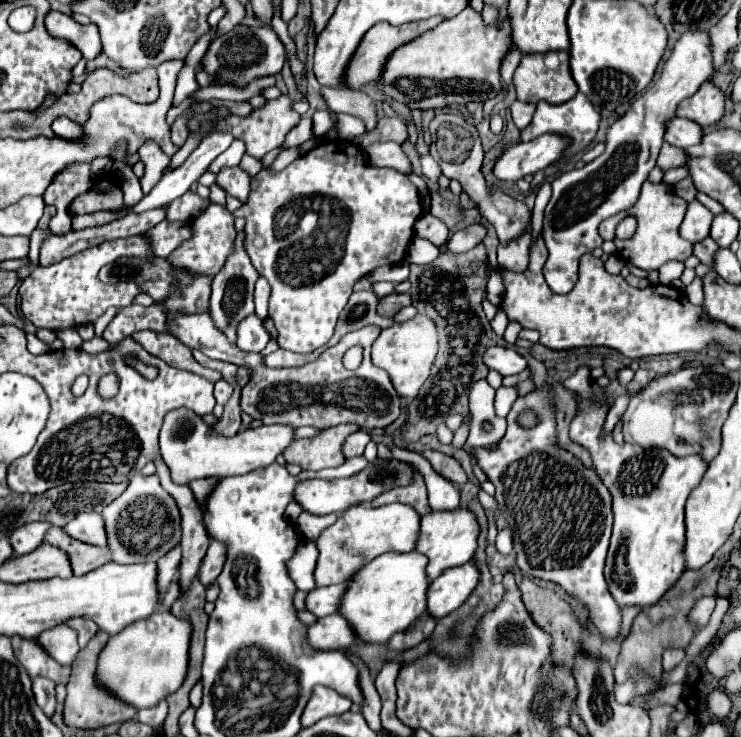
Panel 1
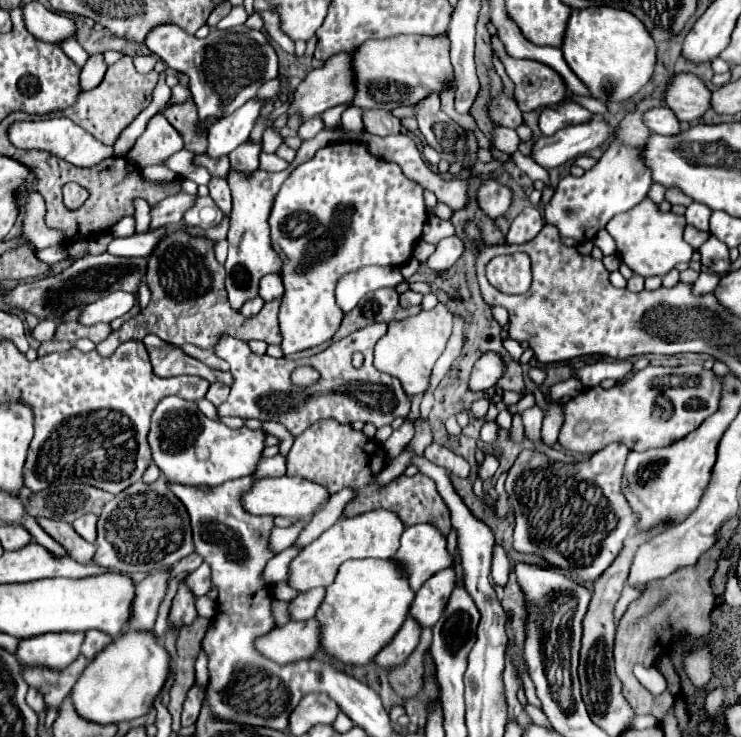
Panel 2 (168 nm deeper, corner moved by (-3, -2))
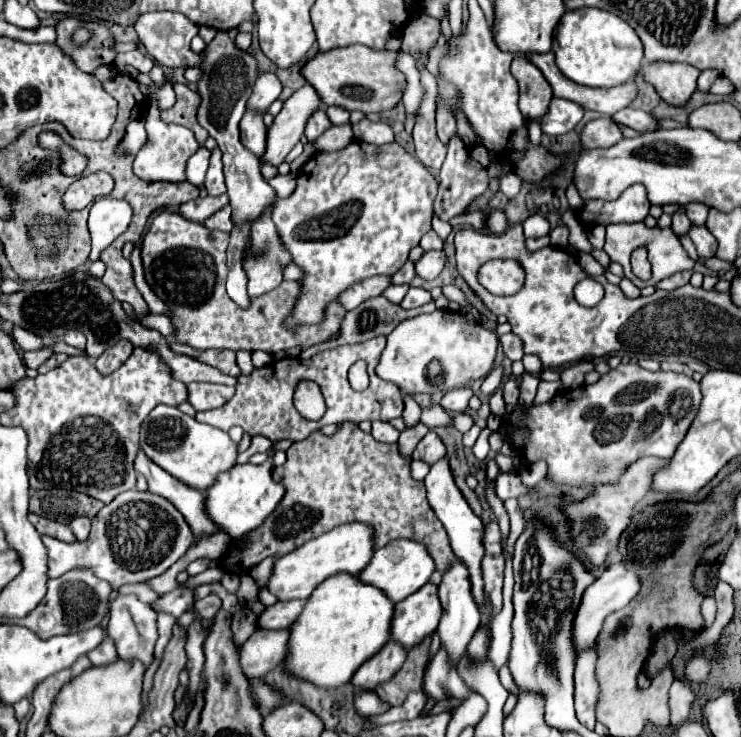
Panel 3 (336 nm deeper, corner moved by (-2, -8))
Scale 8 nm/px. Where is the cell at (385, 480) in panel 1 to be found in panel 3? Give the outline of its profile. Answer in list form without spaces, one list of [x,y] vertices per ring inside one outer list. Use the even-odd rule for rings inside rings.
[[[274,450],[268,452],[268,459],[261,466],[253,466],[253,464],[241,464],[235,466],[227,472],[223,472],[223,476],[219,476],[219,480],[215,482],[215,488],[205,490],[207,494],[207,504],[209,504],[209,516],[231,536],[243,536],[247,532],[251,532],[253,528],[259,528],[267,516],[271,516],[275,512],[275,508],[279,506],[279,502],[285,496],[285,488],[281,484],[277,484],[271,476],[272,457]]]

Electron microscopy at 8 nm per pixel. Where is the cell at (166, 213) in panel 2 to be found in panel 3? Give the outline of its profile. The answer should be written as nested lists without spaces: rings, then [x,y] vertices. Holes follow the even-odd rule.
[[[207,196],[207,198],[197,198],[197,200],[191,200],[187,204],[181,204],[179,206],[179,214],[191,222],[201,222],[205,218],[209,218],[213,212],[217,212],[219,208],[223,208],[227,204],[227,196],[219,196],[219,198],[213,198],[213,196]]]

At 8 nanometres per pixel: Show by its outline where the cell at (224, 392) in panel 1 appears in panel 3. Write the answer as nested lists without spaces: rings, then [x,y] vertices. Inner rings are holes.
[[[195,382],[195,384],[189,384],[187,388],[189,388],[189,402],[199,412],[219,408],[235,394],[233,386],[223,386],[223,384]]]

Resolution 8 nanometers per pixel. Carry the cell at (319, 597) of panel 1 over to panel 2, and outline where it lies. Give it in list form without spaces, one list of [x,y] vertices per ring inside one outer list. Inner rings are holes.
[[[312,588],[308,592],[298,594],[294,600],[290,600],[290,604],[288,604],[290,620],[308,620],[308,618],[314,618],[316,610],[320,608],[320,604],[324,600],[324,594],[326,594],[324,588]]]

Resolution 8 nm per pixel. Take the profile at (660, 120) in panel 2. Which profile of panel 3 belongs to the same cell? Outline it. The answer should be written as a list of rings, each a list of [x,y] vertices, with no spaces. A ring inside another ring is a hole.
[[[623,108],[623,110],[619,110],[619,112],[613,116],[613,120],[617,120],[617,122],[621,122],[621,124],[625,124],[625,126],[629,126],[629,128],[641,132],[641,134],[659,130],[659,120],[657,120],[655,116],[643,112],[643,110]]]

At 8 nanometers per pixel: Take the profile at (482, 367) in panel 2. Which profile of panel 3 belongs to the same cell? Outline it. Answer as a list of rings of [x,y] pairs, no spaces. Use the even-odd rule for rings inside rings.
[[[467,386],[461,388],[453,388],[449,390],[443,400],[441,400],[441,408],[445,410],[455,410],[455,412],[465,412],[469,408],[469,400],[473,396],[473,390]]]

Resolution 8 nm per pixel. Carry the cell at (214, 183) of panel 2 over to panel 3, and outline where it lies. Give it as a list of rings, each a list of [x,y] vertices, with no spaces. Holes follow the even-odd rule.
[[[219,148],[211,154],[211,164],[209,164],[209,170],[207,170],[205,188],[207,188],[209,196],[221,196],[221,194],[225,194],[223,166],[221,166],[221,150]]]

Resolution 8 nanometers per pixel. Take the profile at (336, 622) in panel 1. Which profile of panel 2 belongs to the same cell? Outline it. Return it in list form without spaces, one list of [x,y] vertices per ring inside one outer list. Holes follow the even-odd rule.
[[[314,618],[306,622],[288,622],[256,638],[254,646],[264,658],[278,664],[304,660],[320,650],[320,628]]]

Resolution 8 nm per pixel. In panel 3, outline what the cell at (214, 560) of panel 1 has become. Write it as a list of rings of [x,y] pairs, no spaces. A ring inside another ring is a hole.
[[[179,586],[169,594],[163,594],[157,602],[153,602],[153,608],[159,612],[169,612],[175,618],[179,618],[187,608],[195,604],[195,588]]]

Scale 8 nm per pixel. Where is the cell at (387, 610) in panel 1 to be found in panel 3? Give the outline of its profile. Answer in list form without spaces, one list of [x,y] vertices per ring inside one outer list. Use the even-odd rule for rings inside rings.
[[[337,572],[315,588],[299,620],[291,626],[291,656],[285,666],[295,676],[321,688],[349,684],[359,666],[389,642],[393,614],[395,602],[383,590],[361,582],[349,572]]]

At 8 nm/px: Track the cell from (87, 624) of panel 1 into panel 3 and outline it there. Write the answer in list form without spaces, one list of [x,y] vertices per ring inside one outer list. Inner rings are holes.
[[[105,636],[105,640],[91,652],[87,652],[87,658],[91,660],[91,664],[95,666],[103,666],[103,664],[109,664],[113,660],[117,660],[117,652],[115,652],[115,644],[109,636]]]

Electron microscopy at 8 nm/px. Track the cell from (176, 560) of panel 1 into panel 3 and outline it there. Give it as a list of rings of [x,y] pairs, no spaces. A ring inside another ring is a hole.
[[[135,594],[129,596],[117,596],[111,604],[111,620],[107,626],[107,634],[115,640],[115,648],[119,658],[137,658],[145,666],[153,660],[153,646],[157,640],[157,612],[141,602]]]

